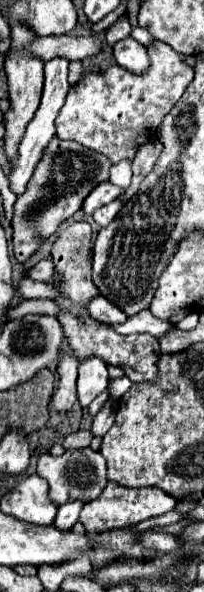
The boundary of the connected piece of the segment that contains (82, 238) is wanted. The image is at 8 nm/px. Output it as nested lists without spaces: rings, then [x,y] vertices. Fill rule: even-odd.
[[[74,222],[72,226],[68,226],[54,240],[50,254],[52,254],[52,262],[54,262],[54,276],[56,276],[56,280],[50,284],[54,288],[58,288],[58,298],[54,298],[54,302],[60,306],[60,314],[56,318],[64,328],[64,334],[68,338],[68,346],[70,346],[72,354],[78,360],[98,356],[106,364],[122,368],[124,374],[132,382],[154,380],[156,360],[160,356],[158,340],[150,338],[150,340],[146,340],[146,344],[142,344],[140,336],[122,336],[112,326],[106,326],[106,324],[100,324],[98,320],[94,320],[86,310],[90,300],[100,296],[96,284],[92,282],[92,228],[90,228],[90,224]]]

